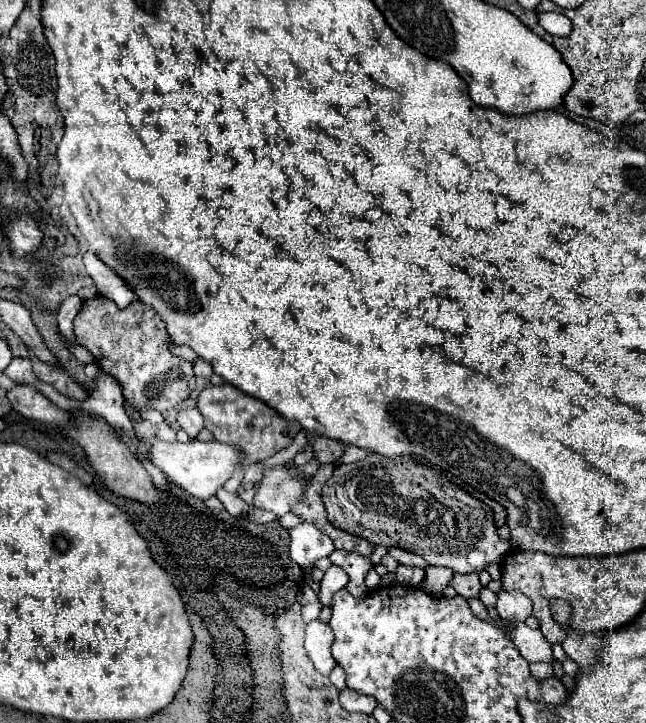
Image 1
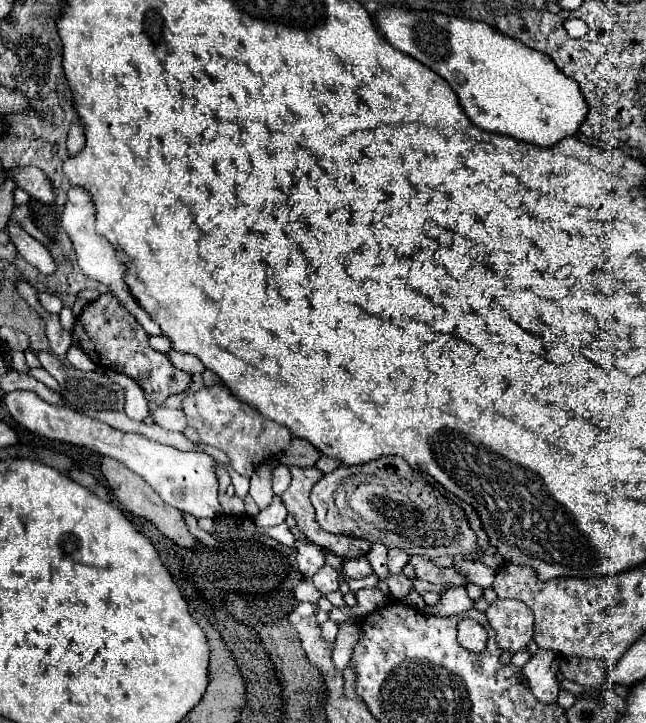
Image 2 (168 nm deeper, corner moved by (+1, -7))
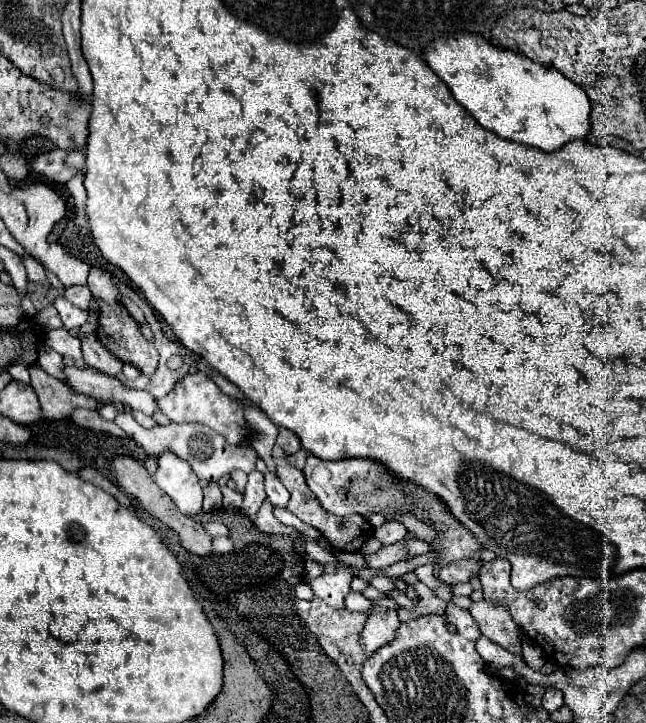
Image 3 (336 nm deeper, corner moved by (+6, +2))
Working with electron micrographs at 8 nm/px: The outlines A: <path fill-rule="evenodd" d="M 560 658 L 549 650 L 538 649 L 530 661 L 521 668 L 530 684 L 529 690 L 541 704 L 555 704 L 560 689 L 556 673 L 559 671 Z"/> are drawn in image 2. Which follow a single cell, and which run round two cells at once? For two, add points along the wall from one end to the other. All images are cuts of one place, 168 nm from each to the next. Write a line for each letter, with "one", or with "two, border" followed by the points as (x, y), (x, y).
A: one

